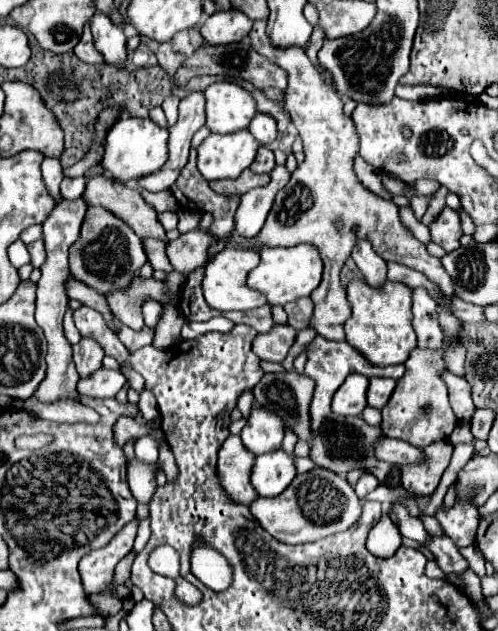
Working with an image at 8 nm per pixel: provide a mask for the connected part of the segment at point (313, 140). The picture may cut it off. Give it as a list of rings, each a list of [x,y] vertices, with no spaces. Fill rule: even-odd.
[[[267,19],[255,21],[249,33],[249,41],[255,51],[263,57],[271,59],[275,65],[287,71],[287,89],[283,97],[283,109],[289,113],[293,125],[299,129],[299,137],[303,139],[305,161],[293,171],[291,181],[283,187],[269,211],[265,227],[255,239],[245,239],[233,235],[231,241],[241,241],[247,249],[253,247],[293,247],[299,243],[313,243],[321,259],[325,263],[323,281],[311,293],[315,303],[315,311],[309,327],[315,329],[317,335],[329,341],[345,339],[343,323],[351,315],[351,307],[347,301],[347,291],[341,285],[339,273],[351,255],[351,249],[357,241],[369,239],[375,251],[385,261],[399,261],[411,269],[421,271],[431,283],[437,285],[443,299],[455,295],[453,281],[441,265],[441,259],[427,253],[427,247],[413,237],[413,233],[401,223],[399,207],[393,201],[385,201],[363,187],[357,179],[353,163],[359,155],[359,139],[355,131],[355,123],[349,115],[343,113],[343,101],[333,85],[325,83],[317,65],[305,55],[303,47],[273,47],[271,39],[265,33]]]

